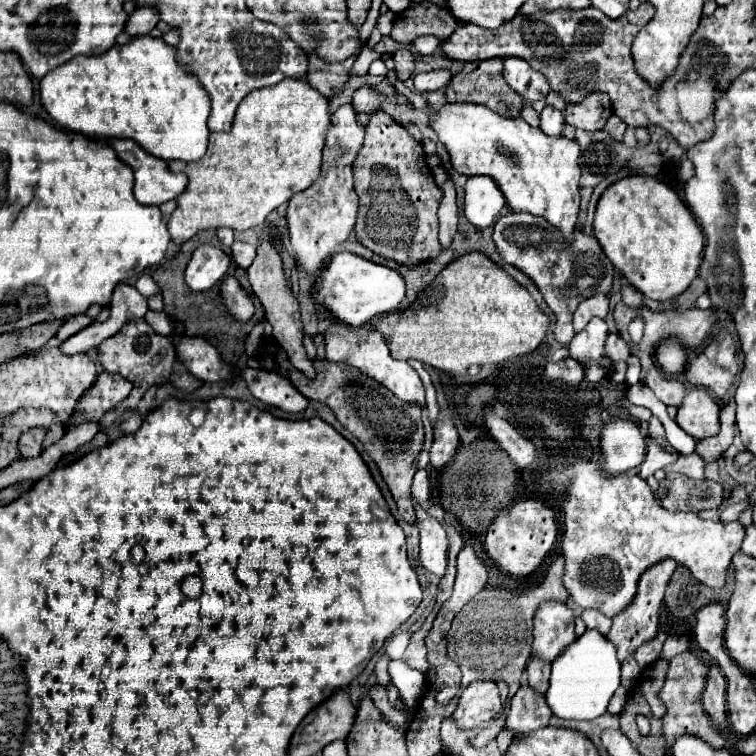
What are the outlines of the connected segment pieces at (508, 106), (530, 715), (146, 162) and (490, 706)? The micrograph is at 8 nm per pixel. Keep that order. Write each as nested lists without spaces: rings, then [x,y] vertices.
[[[488,59],[488,61],[472,61],[466,63],[464,69],[452,77],[448,89],[446,89],[446,99],[448,103],[458,103],[458,101],[466,101],[466,103],[478,103],[478,105],[486,105],[492,111],[500,113],[500,115],[508,115],[508,117],[520,117],[522,111],[522,97],[512,91],[508,87],[508,83],[502,77],[502,59]]]
[[[528,685],[520,687],[512,699],[510,713],[506,717],[506,729],[512,733],[530,733],[548,725],[552,711],[546,705],[546,699],[538,693],[532,693]]]
[[[104,139],[120,157],[122,163],[132,167],[136,173],[136,199],[144,205],[162,205],[170,199],[176,199],[186,189],[186,175],[172,173],[168,163],[156,161],[156,157],[148,157],[132,139]]]
[[[472,681],[460,695],[458,709],[454,711],[454,721],[462,729],[478,727],[494,719],[502,709],[500,693],[494,681]]]

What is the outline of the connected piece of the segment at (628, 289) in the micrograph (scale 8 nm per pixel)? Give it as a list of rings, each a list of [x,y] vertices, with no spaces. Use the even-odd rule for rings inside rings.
[[[624,285],[622,287],[622,301],[628,307],[634,307],[634,309],[640,309],[642,307],[642,295],[632,285]]]

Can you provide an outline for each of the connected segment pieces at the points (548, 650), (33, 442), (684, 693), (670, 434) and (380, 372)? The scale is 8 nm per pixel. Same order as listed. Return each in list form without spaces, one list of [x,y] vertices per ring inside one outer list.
[[[544,601],[534,613],[532,657],[552,663],[570,643],[576,641],[574,613],[566,603]]]
[[[32,429],[28,433],[24,433],[18,441],[18,451],[20,451],[20,459],[32,459],[38,457],[42,453],[42,439],[44,439],[46,431],[44,429]]]
[[[692,651],[680,653],[670,661],[666,683],[660,691],[660,699],[666,705],[666,715],[662,717],[662,723],[664,723],[664,737],[668,741],[668,747],[672,747],[672,741],[676,741],[680,733],[696,733],[698,737],[702,737],[704,741],[708,741],[708,745],[716,749],[726,747],[726,735],[718,727],[714,727],[714,723],[710,721],[702,705],[702,693],[706,689],[706,679],[708,679],[708,665]]]
[[[666,417],[666,419],[662,421],[662,425],[664,425],[664,429],[666,429],[666,439],[668,439],[668,443],[670,443],[678,453],[682,453],[682,455],[694,453],[694,447],[696,447],[694,437],[690,437],[686,431],[682,431],[682,429],[676,425],[676,421],[672,421],[670,417]]]
[[[332,323],[328,335],[326,335],[326,357],[332,363],[346,363],[348,367],[354,367],[368,375],[370,379],[378,381],[382,387],[392,391],[400,401],[408,405],[424,407],[424,387],[416,373],[416,369],[408,361],[396,361],[388,353],[386,341],[380,337],[380,333],[368,333],[366,327],[348,327],[344,323]]]

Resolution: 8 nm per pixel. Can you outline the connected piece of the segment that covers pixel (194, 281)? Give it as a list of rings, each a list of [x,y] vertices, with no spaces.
[[[200,245],[186,267],[186,285],[192,291],[206,291],[224,277],[228,267],[230,257],[222,249]]]

